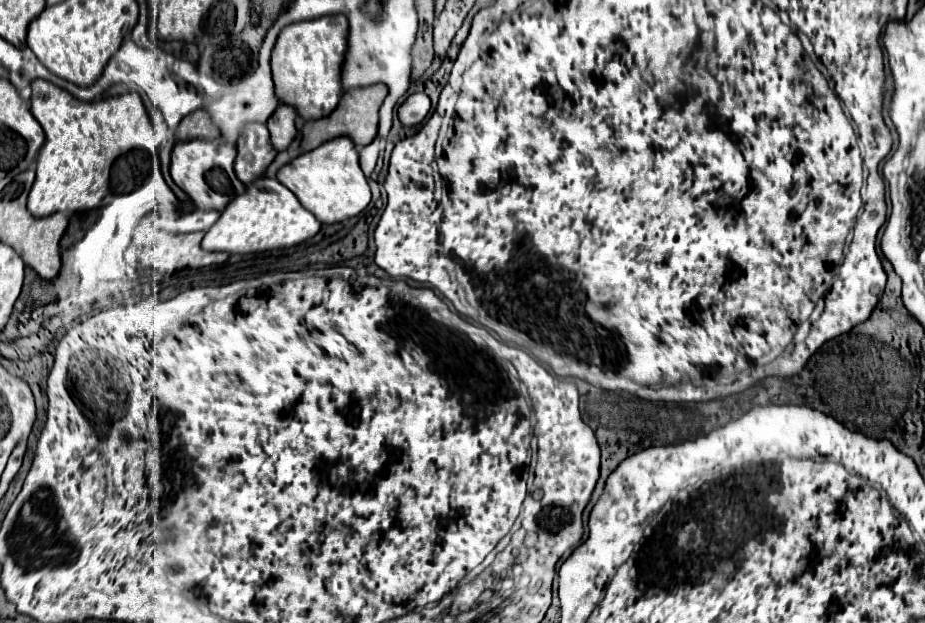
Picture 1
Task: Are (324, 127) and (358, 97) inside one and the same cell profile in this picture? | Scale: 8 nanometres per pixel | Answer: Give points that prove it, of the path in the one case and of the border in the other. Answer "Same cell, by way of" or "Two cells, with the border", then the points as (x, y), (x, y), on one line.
Same cell, by way of (344, 110)

